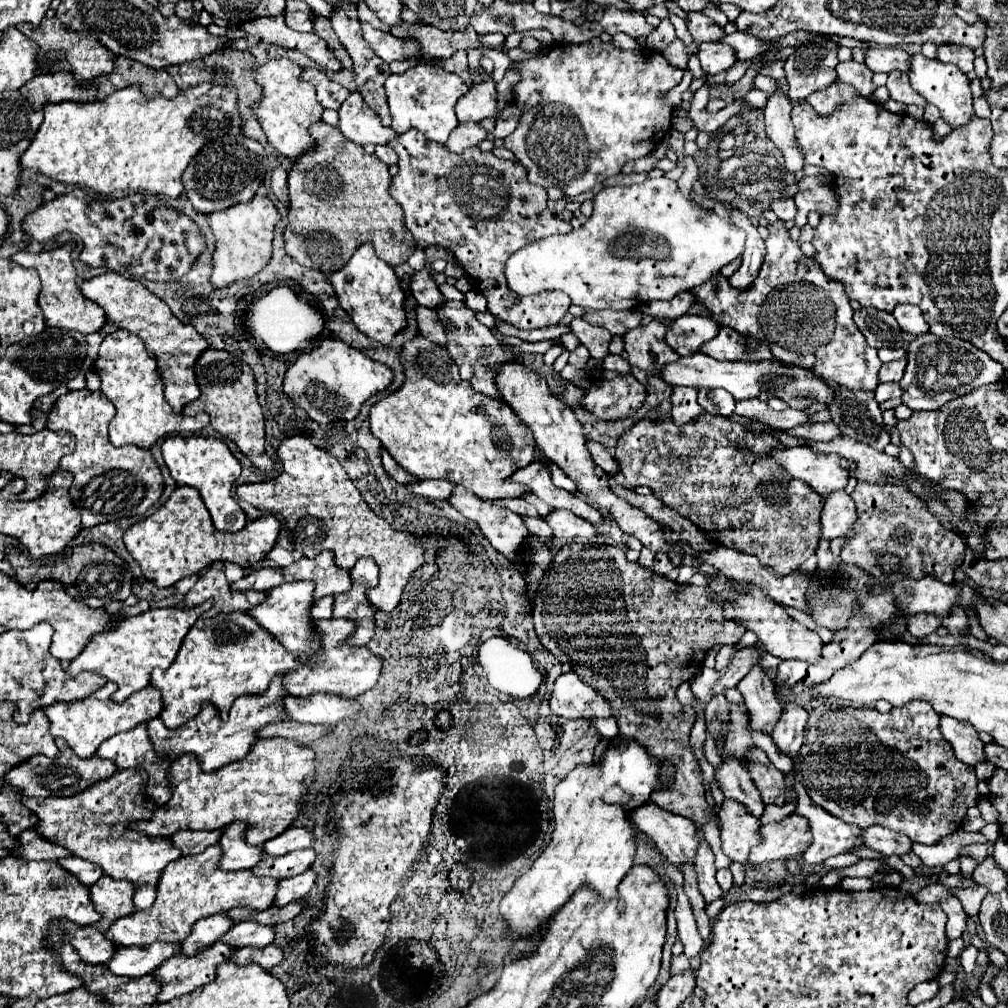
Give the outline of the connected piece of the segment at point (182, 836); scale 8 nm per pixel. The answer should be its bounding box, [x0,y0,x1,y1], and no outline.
[170,829,220,855]

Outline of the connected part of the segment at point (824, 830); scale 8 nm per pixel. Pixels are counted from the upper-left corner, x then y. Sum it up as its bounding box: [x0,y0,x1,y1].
[786,773,862,865]

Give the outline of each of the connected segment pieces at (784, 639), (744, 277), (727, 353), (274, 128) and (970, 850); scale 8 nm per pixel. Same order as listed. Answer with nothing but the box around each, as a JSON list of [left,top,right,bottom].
[[710,573,824,661],[730,213,764,287],[700,327,772,361],[252,59,322,159],[960,845,988,863]]

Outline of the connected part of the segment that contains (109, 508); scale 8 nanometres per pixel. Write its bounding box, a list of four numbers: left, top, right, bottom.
[46,391,164,527]

